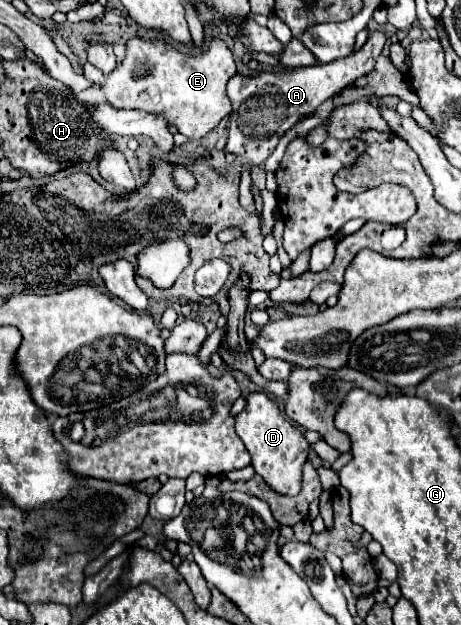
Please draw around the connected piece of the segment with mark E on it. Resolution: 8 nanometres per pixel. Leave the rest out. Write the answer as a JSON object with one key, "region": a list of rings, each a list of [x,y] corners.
{"region":[[[132,38],[126,46],[126,58],[116,70],[106,76],[102,94],[114,108],[144,110],[160,114],[168,124],[174,124],[188,138],[202,138],[230,114],[226,84],[236,74],[236,62],[230,48],[222,40],[212,40],[194,54],[180,52],[166,42],[144,42]]]}

